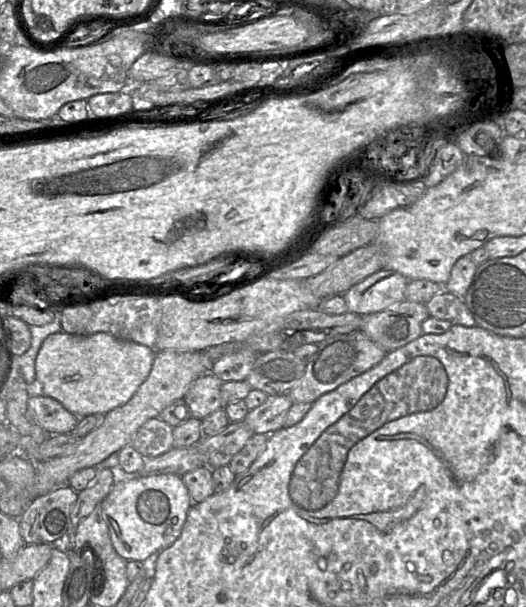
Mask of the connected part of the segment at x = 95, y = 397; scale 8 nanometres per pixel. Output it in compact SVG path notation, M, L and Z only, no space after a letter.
M58 332L41 345L35 361L35 391L58 401L78 418L107 414L127 403L150 374L156 350L111 334Z

